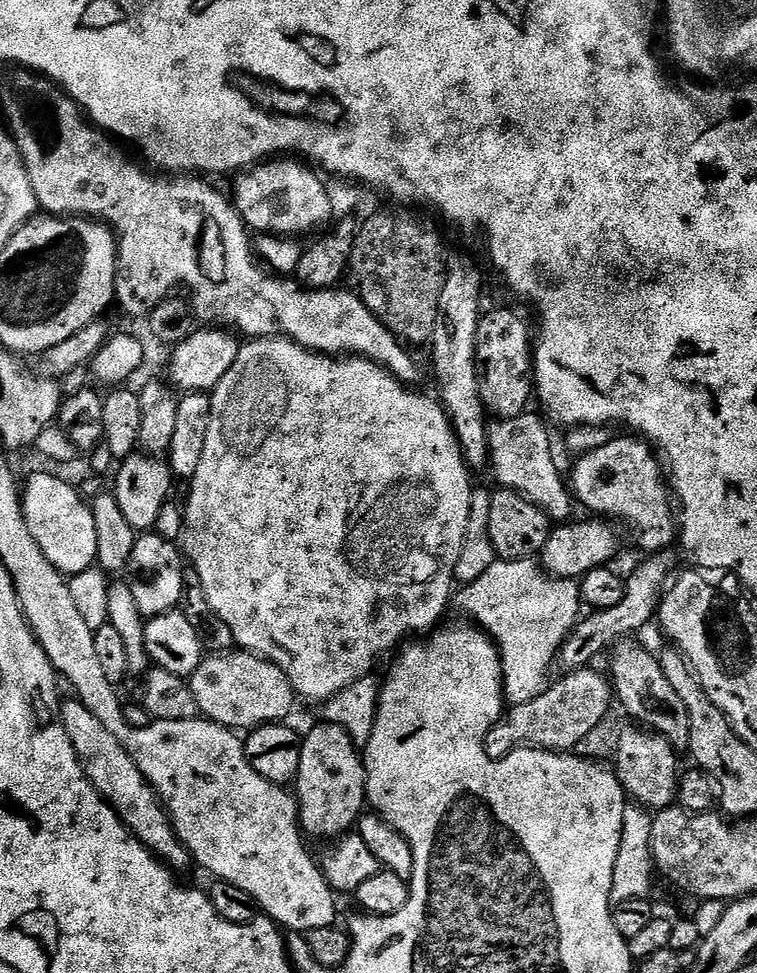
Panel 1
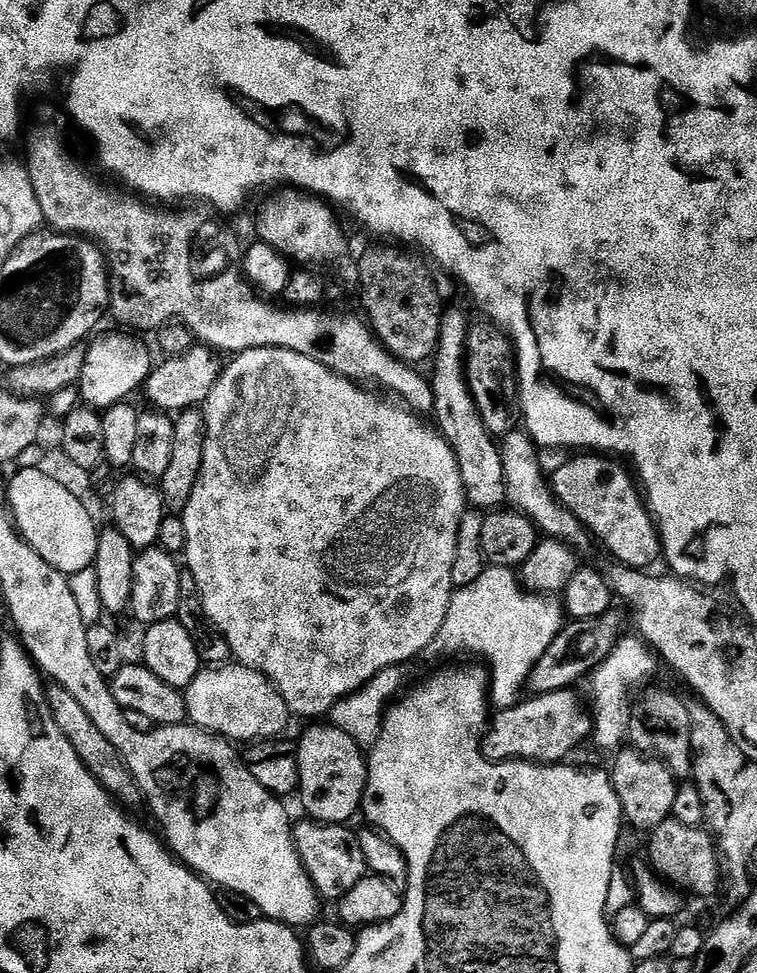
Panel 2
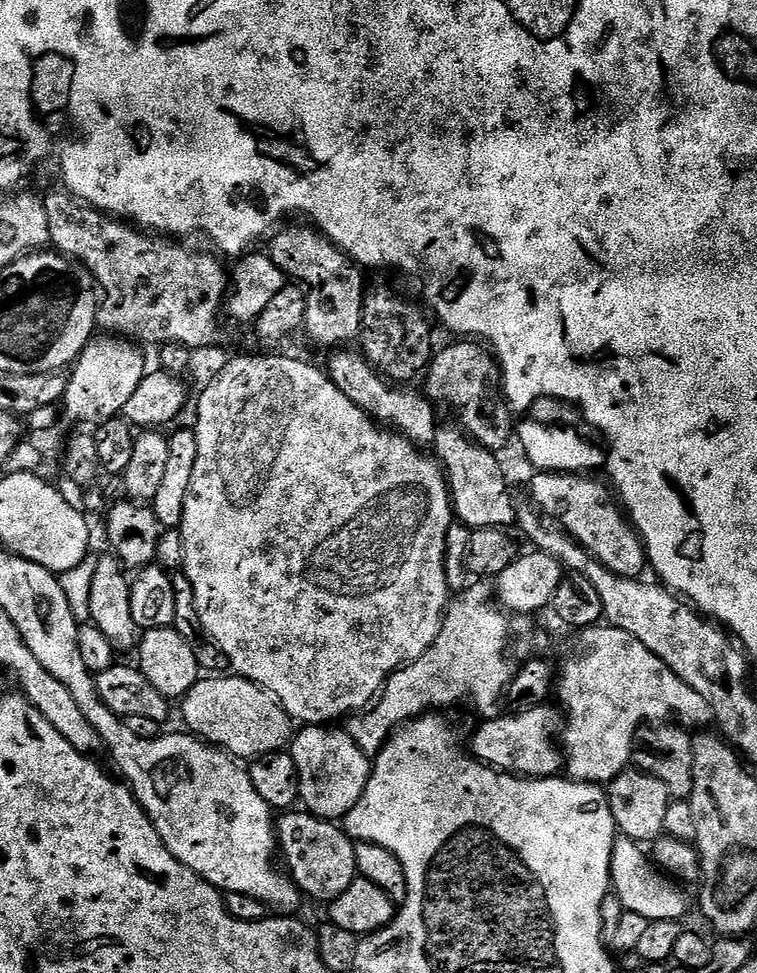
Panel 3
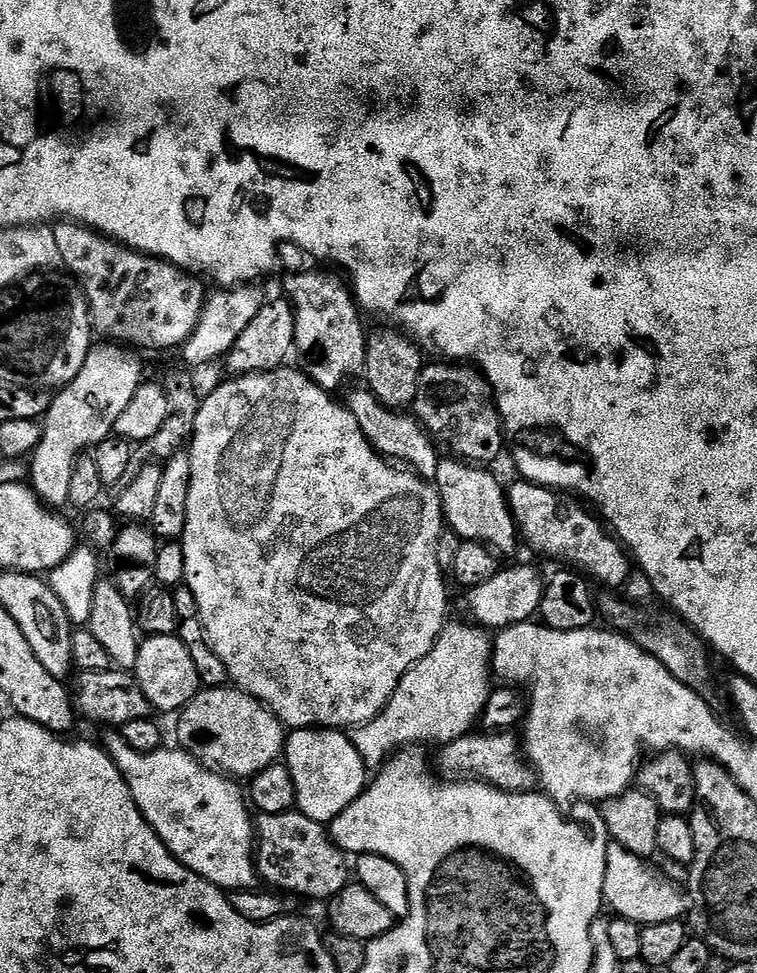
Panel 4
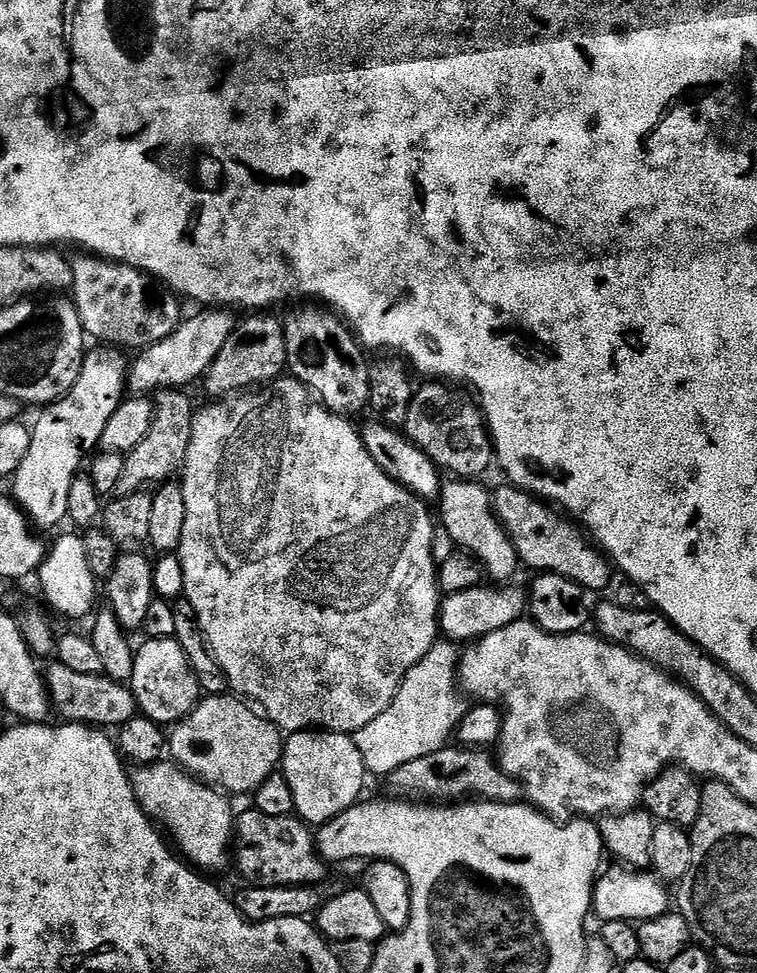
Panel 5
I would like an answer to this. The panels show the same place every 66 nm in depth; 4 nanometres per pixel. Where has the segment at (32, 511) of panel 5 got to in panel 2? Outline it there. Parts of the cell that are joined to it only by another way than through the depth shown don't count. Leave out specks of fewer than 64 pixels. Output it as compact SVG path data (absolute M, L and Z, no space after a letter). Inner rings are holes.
M128 330L115 331L108 332L105 336L97 335L87 345L88 353L82 366L78 385L80 400L87 407L97 410L105 410L116 404L123 404L129 399L128 395L131 392L139 393L147 384L148 376L154 367L152 352L140 341L143 339L139 335Z

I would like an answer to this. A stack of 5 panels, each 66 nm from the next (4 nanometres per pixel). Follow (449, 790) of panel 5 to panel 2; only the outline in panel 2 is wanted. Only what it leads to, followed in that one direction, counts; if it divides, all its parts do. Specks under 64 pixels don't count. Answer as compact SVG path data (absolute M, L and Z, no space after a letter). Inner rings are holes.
M563 688L550 694L532 696L519 702L513 708L505 708L495 713L484 734L482 747L488 760L503 762L506 760L531 760L533 763L557 764L567 761L576 747L589 739L592 730L592 714L587 703L580 701L580 696L572 688Z

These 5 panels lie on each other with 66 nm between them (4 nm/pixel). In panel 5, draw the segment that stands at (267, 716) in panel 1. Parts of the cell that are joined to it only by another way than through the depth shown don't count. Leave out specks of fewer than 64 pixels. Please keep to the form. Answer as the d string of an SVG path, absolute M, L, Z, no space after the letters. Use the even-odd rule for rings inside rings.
M208 694L201 699L189 716L185 716L171 729L170 756L172 752L171 759L179 767L209 786L215 786L228 794L233 794L232 792L252 794L262 786L262 782L266 782L266 778L273 776L281 767L284 743L280 729L243 699L232 694Z

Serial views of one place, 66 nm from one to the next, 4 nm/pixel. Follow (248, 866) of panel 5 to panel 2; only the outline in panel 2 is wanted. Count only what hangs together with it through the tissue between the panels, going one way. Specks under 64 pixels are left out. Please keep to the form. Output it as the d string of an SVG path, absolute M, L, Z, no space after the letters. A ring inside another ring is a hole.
M304 818L292 829L294 846L306 874L314 882L316 892L321 901L340 901L362 878L369 875L366 857L362 854L362 846L357 833L343 824L321 824L311 818Z

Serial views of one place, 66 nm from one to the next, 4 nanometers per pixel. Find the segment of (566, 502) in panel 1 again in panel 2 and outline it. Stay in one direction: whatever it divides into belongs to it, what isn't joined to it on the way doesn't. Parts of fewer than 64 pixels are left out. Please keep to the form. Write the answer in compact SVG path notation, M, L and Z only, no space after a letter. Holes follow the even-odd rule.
M517 430L503 437L500 453L506 478L507 503L528 518L541 537L561 540L563 544L575 546L577 549L586 547L588 540L590 541L589 533L577 524L574 514L570 514L570 510L566 510L566 506L562 506L560 499L553 494L546 468L544 472L540 465L535 442L523 430Z

